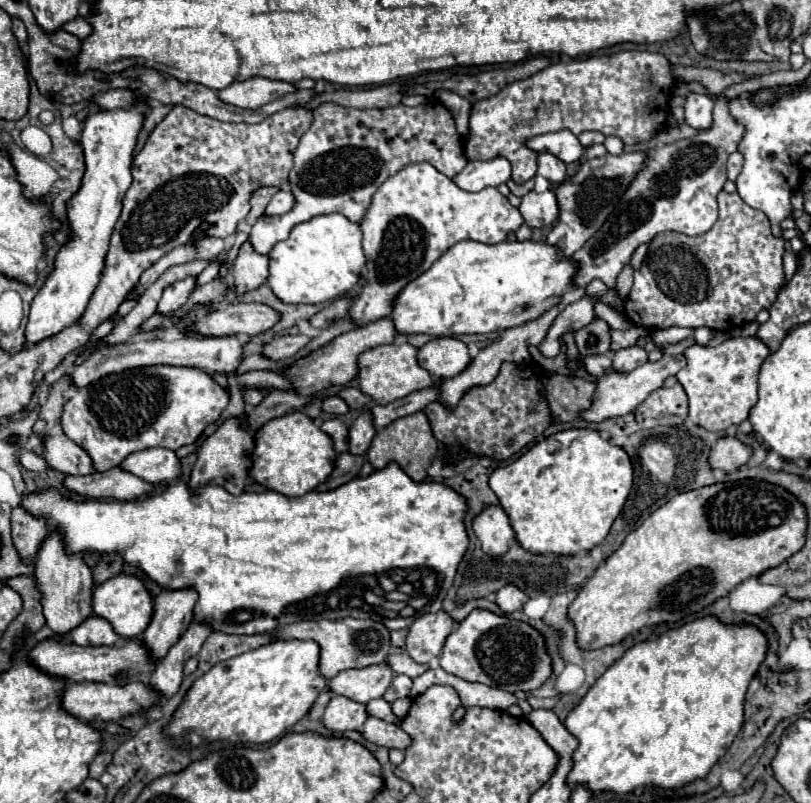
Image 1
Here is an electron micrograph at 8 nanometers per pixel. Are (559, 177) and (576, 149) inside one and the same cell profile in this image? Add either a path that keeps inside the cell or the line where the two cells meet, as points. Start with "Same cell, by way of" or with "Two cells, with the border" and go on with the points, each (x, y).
Two cells, with the border (539, 153), (547, 151), (550, 154), (553, 154), (556, 158), (559, 158), (562, 162), (565, 162), (567, 164)

